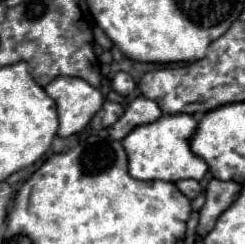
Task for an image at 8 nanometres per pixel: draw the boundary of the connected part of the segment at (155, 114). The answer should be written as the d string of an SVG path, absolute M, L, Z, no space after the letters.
M137 96L125 110L125 114L107 128L109 136L113 140L123 140L133 128L143 126L143 124L151 124L153 120L161 118L161 110L153 100L147 100L143 96Z

